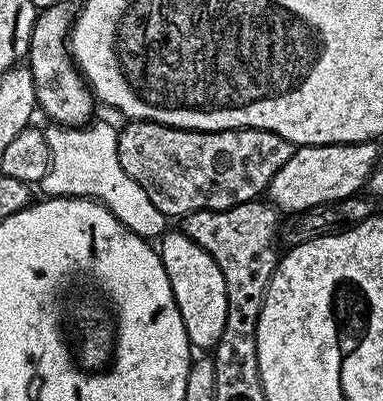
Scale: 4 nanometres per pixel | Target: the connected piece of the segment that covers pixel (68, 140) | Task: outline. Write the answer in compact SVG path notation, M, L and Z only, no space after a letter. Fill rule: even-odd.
M94 122L80 126L50 124L44 133L48 140L50 167L40 183L46 196L92 198L103 202L120 221L137 234L141 230L158 230L167 233L168 218L152 204L148 192L124 172L118 155L118 130L106 122Z

